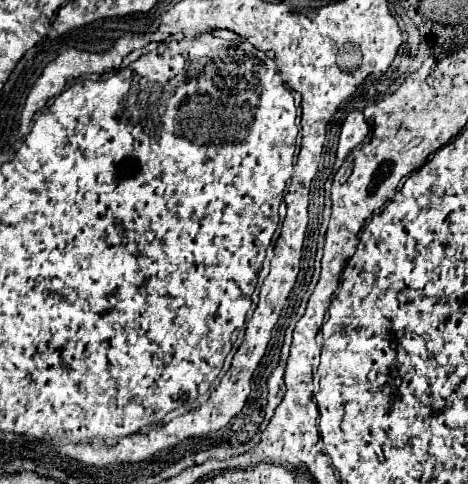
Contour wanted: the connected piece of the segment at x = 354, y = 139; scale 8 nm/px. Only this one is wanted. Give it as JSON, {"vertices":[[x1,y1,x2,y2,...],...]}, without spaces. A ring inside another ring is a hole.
{"vertices":[[360,111,350,113,342,123,342,145,338,145,338,157,336,157,336,171,342,167,342,163,348,159,350,149,358,147,366,137,370,129]]}

